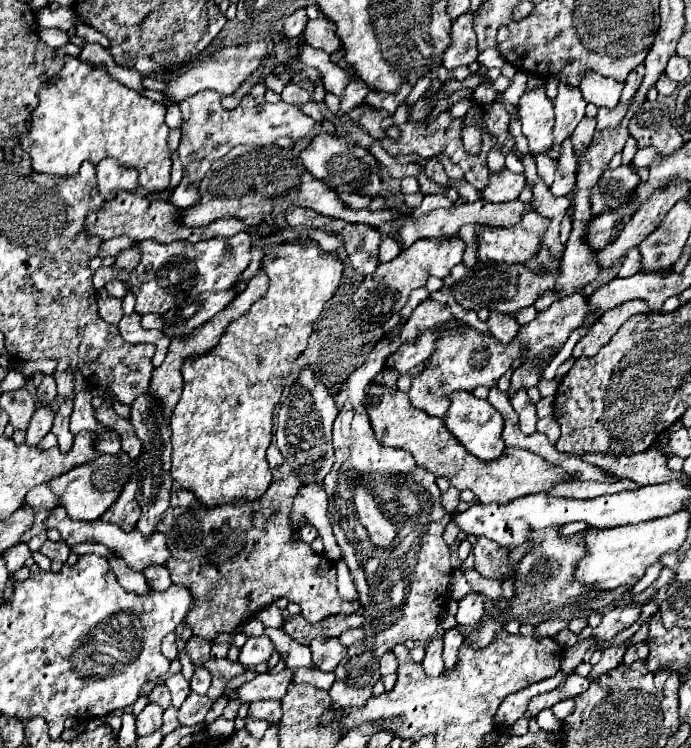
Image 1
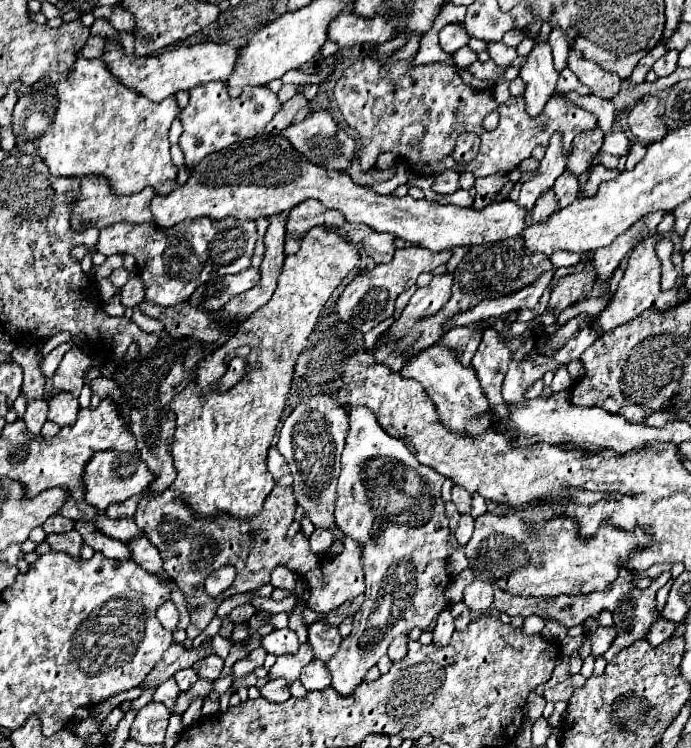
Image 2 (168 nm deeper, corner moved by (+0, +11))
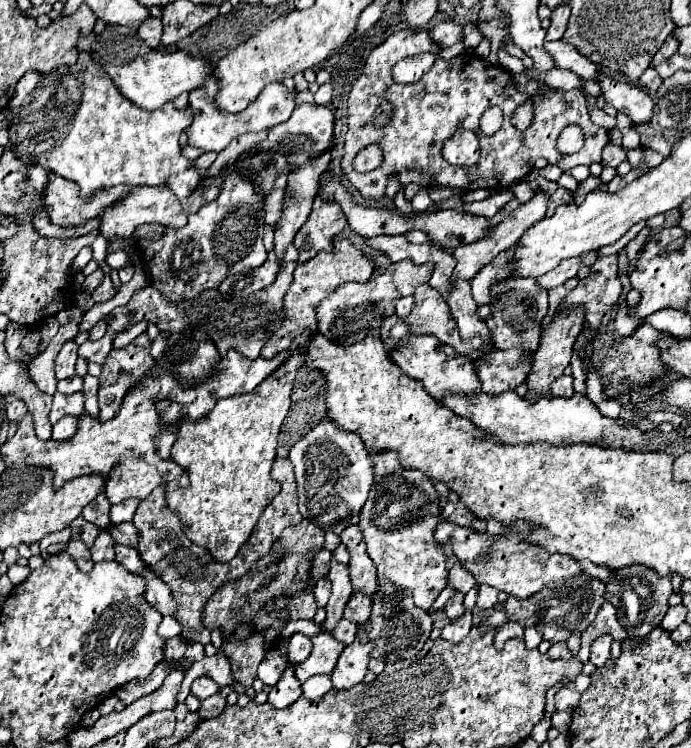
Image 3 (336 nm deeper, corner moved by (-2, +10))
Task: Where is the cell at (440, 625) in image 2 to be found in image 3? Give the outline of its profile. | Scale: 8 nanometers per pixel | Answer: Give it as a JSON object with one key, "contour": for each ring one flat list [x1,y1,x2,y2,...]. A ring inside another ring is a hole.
{"contour":[[464,592,454,594,454,596,446,602,444,610,446,610,446,614,448,614,448,618,450,618,450,620,460,618,460,616,464,614]]}

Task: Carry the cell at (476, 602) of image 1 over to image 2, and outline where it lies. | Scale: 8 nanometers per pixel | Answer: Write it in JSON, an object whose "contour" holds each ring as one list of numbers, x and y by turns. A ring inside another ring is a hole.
{"contour":[[474,581,464,589,464,603,474,613,486,611,492,605,492,585,486,581]]}

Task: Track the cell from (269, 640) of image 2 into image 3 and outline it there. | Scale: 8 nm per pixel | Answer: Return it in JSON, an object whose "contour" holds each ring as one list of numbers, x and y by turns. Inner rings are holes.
{"contour":[[292,634,288,650,290,650,290,662,292,664,300,664,310,656,312,640,306,634]]}

